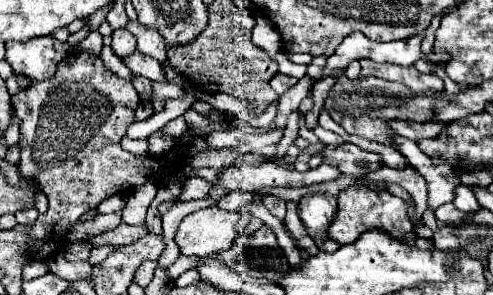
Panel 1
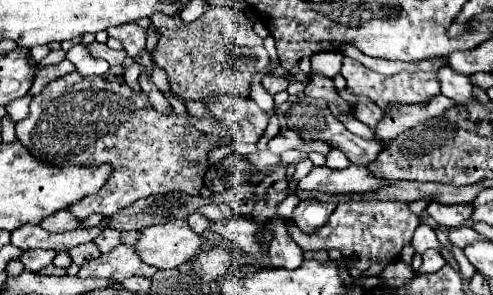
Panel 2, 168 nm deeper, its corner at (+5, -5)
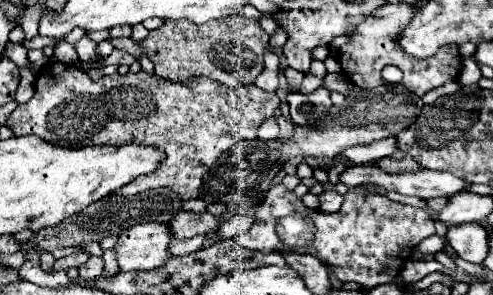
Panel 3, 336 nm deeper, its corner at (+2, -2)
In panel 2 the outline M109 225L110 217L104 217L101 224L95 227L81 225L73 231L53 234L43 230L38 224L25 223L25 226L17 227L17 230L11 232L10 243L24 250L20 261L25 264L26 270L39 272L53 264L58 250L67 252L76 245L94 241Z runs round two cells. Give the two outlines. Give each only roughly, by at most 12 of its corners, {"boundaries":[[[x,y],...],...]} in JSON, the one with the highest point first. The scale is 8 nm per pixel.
{"boundaries":[[[25,223],[11,232],[10,243],[21,250],[67,252],[94,241],[109,225],[81,225],[53,234]],[[24,250],[20,261],[26,270],[39,272],[53,264],[58,250]]]}

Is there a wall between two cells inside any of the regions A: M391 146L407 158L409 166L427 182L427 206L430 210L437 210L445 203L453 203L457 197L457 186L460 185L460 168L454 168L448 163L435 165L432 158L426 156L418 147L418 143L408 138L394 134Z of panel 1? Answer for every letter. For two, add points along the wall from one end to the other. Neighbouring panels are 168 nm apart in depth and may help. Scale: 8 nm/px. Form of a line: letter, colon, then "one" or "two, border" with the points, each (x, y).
A: one

